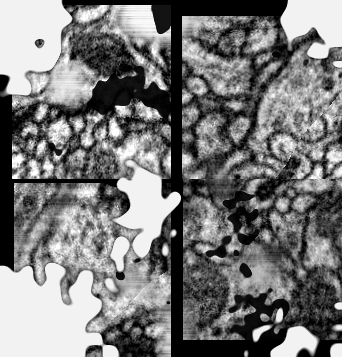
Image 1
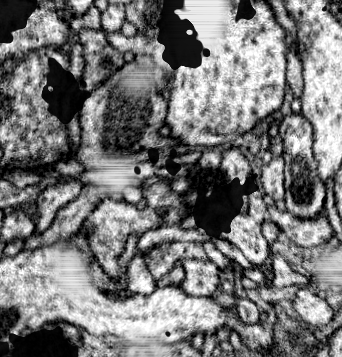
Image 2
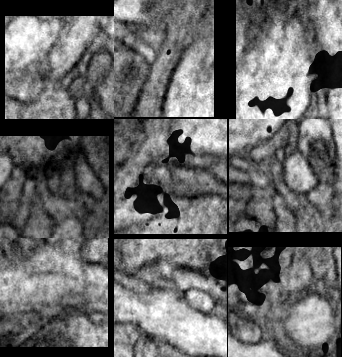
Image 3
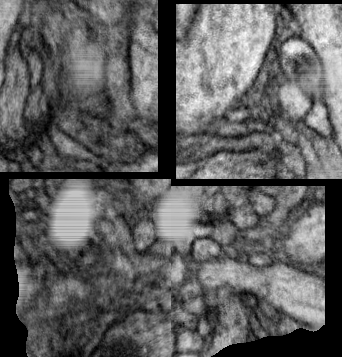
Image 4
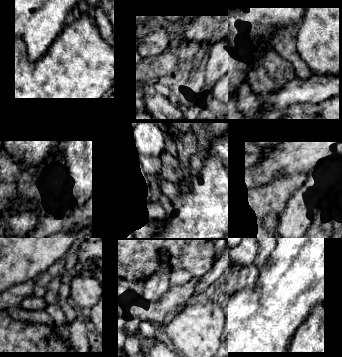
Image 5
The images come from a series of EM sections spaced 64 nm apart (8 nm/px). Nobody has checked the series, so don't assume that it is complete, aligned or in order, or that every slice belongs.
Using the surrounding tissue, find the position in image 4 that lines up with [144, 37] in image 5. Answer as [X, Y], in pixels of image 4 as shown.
[138, 230]

